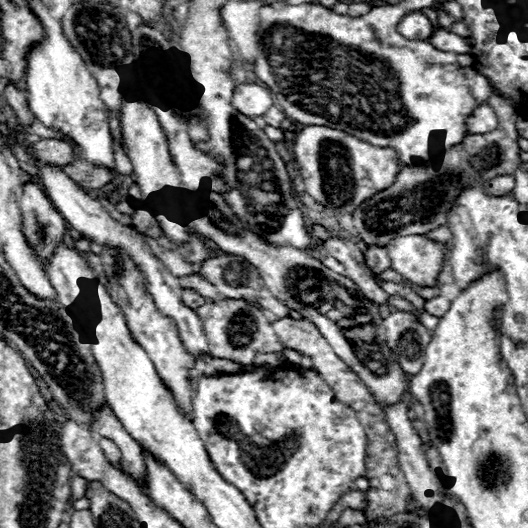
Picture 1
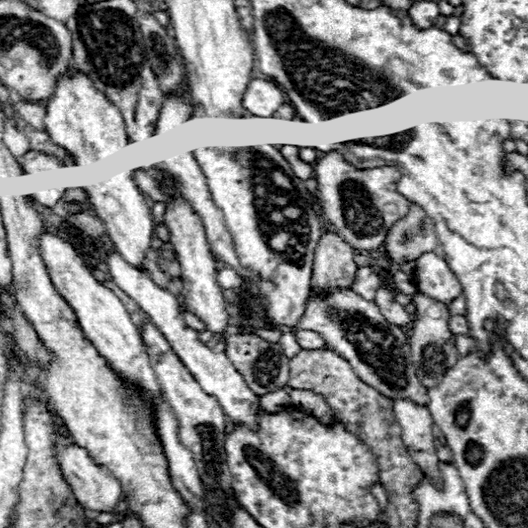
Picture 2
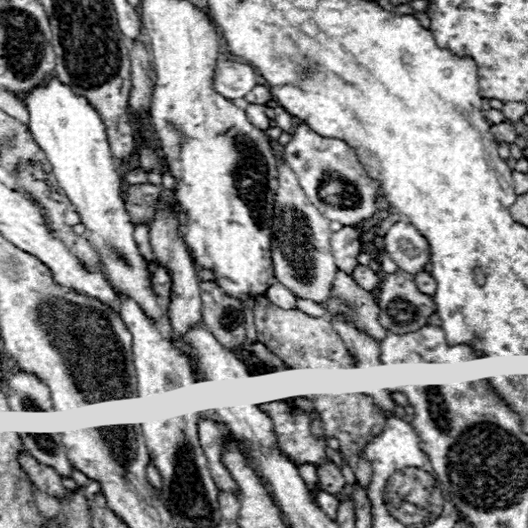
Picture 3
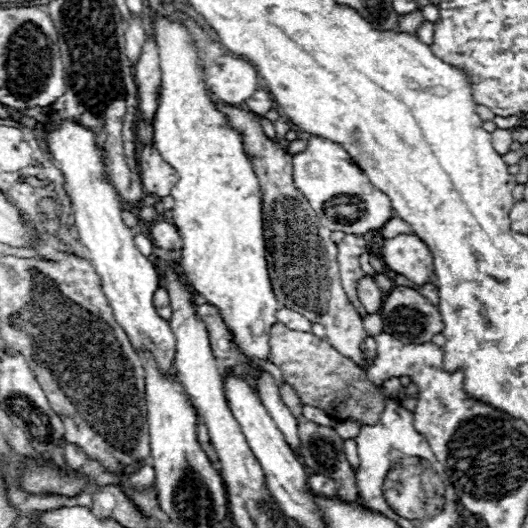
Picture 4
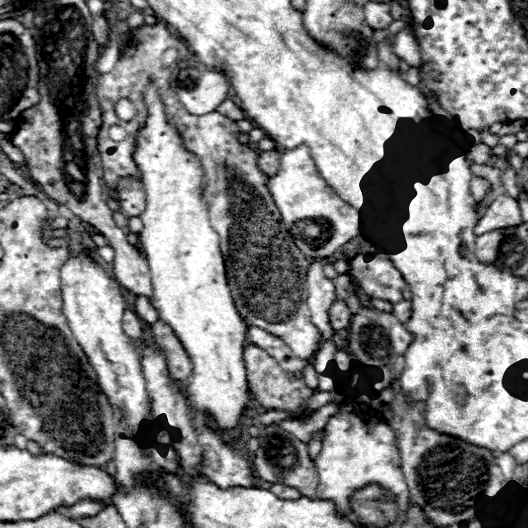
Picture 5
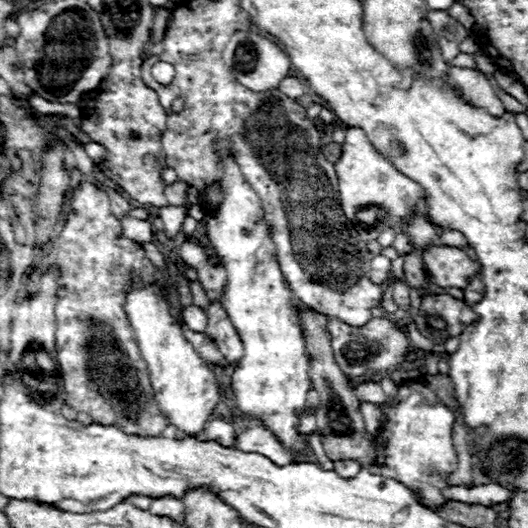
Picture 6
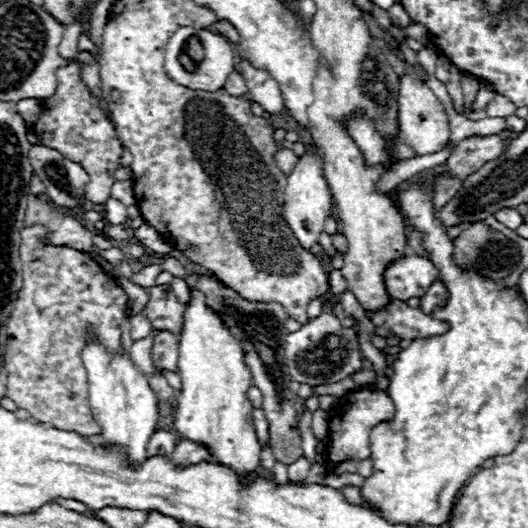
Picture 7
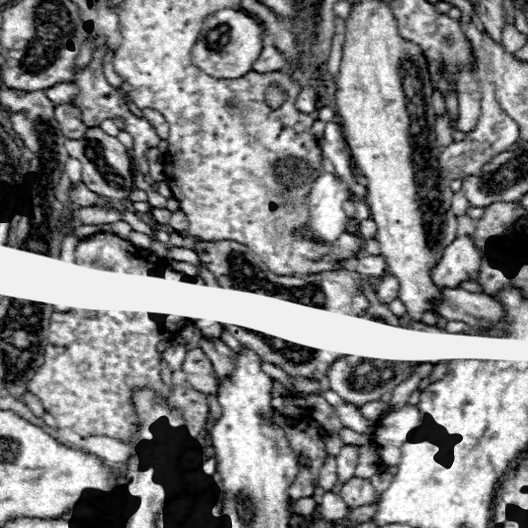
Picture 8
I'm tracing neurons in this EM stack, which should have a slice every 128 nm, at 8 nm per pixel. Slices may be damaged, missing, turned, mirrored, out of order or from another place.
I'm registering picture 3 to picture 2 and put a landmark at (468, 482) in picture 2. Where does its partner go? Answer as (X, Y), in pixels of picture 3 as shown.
(434, 452)

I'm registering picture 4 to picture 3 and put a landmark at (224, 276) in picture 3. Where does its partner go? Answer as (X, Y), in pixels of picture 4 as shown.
(225, 292)

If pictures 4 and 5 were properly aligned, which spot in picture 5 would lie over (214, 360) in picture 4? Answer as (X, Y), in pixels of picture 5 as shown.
(177, 373)

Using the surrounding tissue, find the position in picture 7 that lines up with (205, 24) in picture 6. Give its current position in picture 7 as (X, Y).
(149, 28)

